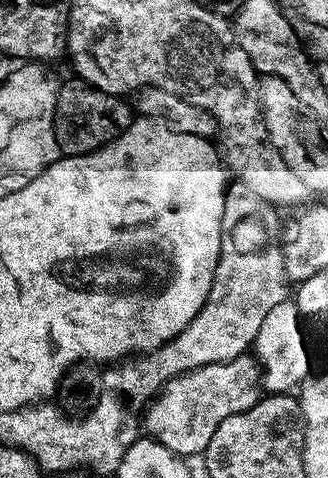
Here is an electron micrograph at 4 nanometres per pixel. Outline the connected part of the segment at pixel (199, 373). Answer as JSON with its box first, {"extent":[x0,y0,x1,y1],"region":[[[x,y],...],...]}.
{"extent":[142,355,262,457],"region":[[[250,355],[222,364],[202,365],[167,381],[161,393],[145,408],[142,425],[145,432],[181,457],[203,454],[216,427],[232,415],[242,414],[262,397],[261,366]]]}

